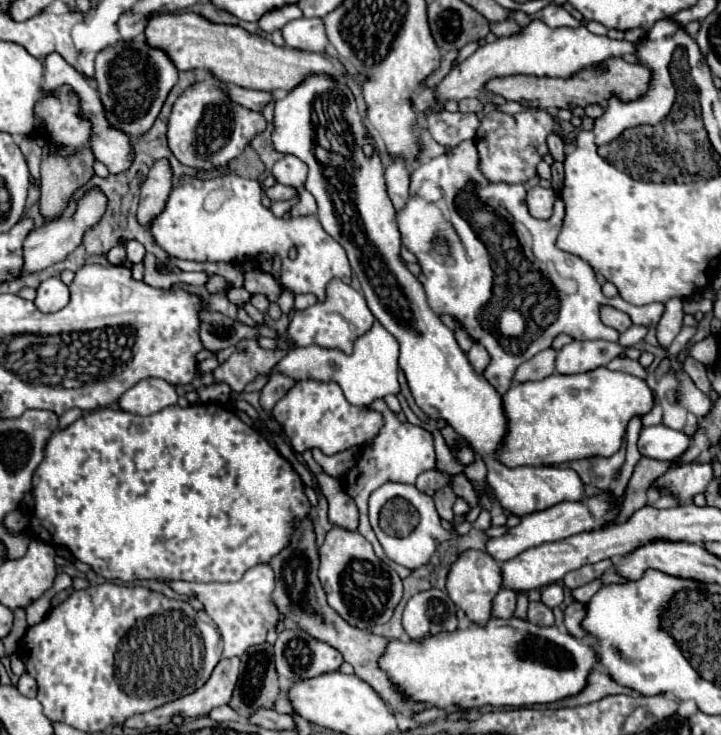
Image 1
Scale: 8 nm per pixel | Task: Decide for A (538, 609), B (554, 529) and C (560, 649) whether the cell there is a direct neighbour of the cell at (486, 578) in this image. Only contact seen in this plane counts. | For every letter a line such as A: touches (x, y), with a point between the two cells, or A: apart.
A: apart
B: touches (492, 558)
C: touches (481, 622)

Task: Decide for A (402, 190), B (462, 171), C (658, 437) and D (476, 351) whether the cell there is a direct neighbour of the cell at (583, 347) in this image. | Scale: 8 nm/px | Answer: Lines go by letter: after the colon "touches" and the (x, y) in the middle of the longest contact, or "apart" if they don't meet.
A: apart
B: touches (596, 339)
C: apart
D: apart

